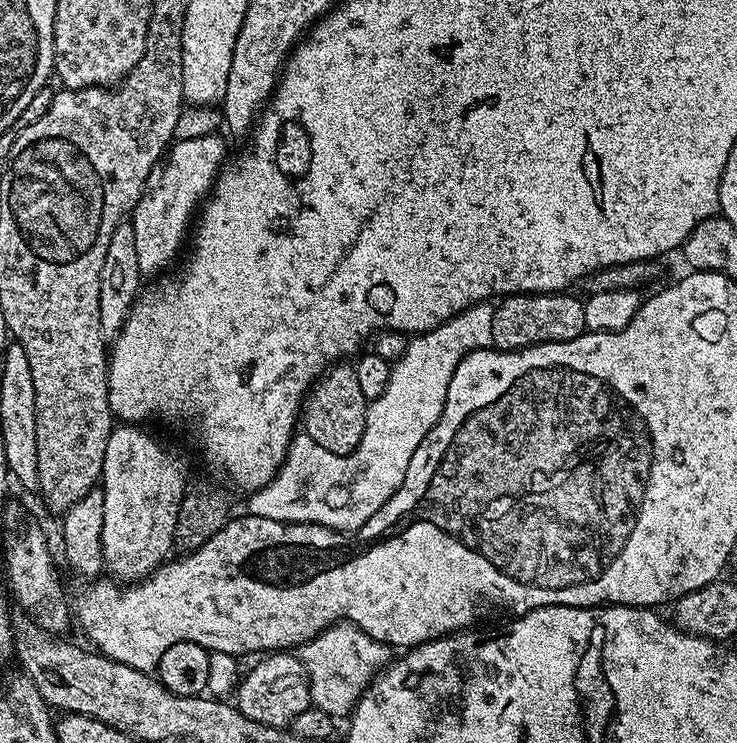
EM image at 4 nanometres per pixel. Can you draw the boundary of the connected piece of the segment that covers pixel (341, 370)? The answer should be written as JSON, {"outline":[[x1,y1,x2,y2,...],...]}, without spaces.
{"outline":[[337,362,312,385,311,392,304,398,302,405,303,431,322,450,330,450,330,454,345,456,350,454,362,442,362,434,366,430,366,414,369,397,364,397,364,388,360,385,360,376,351,368,351,363]]}

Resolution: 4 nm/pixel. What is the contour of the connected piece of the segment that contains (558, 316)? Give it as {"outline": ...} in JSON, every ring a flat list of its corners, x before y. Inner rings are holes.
{"outline":[[571,291,562,292,517,292,514,296,505,296,492,309,492,347,501,352,514,352,518,348,533,348,536,344,557,344,558,342,570,342,574,338,584,335,586,331,586,310,584,300,581,297,571,296]]}

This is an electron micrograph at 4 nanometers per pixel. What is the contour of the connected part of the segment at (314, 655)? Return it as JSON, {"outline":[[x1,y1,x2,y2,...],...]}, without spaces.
{"outline":[[348,620,332,624,313,640,299,645,298,655,308,675,308,689,312,695,311,707,334,718,347,717,368,689,374,677,383,672,394,659,391,647,366,634]]}

